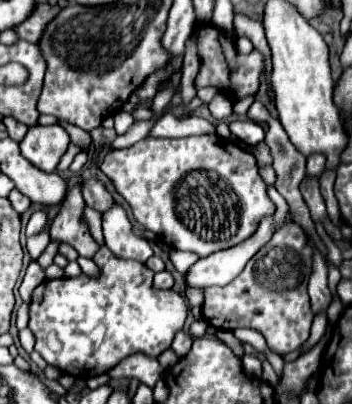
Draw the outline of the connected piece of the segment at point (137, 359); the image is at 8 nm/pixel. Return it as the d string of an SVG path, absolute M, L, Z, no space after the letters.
M136 353L134 357L128 357L128 359L120 361L114 369L108 371L108 375L112 379L122 379L122 377L138 379L140 383L146 383L148 387L154 387L154 383L162 377L162 367L156 359L146 357L142 353Z

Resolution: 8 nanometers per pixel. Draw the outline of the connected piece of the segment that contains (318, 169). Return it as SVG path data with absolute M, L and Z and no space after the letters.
M316 153L306 157L306 177L320 177L326 169L326 155Z

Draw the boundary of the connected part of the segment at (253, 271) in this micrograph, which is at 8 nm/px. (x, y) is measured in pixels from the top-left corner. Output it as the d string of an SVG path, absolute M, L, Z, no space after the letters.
M284 225L226 287L204 289L204 319L216 329L250 327L264 335L266 343L278 353L296 351L306 343L314 318L306 293L312 271L312 247L306 243L300 225Z

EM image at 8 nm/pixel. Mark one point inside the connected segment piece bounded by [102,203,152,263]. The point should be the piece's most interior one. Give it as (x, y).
(120, 239)

